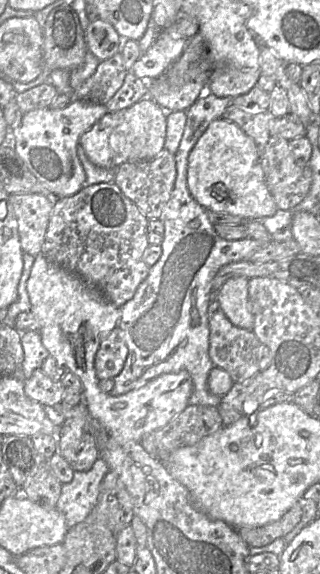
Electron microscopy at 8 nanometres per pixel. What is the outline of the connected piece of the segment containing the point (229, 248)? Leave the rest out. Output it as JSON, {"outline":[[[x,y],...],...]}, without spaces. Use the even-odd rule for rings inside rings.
{"outline":[[[210,91],[201,93],[192,106],[186,110],[187,122],[182,139],[175,153],[177,175],[169,201],[166,203],[160,220],[165,226],[164,238],[161,243],[160,259],[150,267],[147,277],[138,286],[134,296],[120,307],[118,327],[125,333],[128,355],[122,371],[113,378],[114,394],[125,394],[137,389],[152,379],[166,373],[187,371],[193,382],[193,391],[189,398],[189,405],[205,405],[219,407],[222,397],[212,394],[207,386],[210,370],[214,367],[209,357],[209,320],[208,307],[210,305],[212,280],[221,267],[231,262],[249,260],[250,257],[270,242],[263,242],[252,238],[226,240],[221,238],[209,220],[207,210],[191,195],[187,185],[188,157],[198,139],[206,131],[209,124],[222,118],[226,108],[232,104],[230,97],[217,97]]]}

